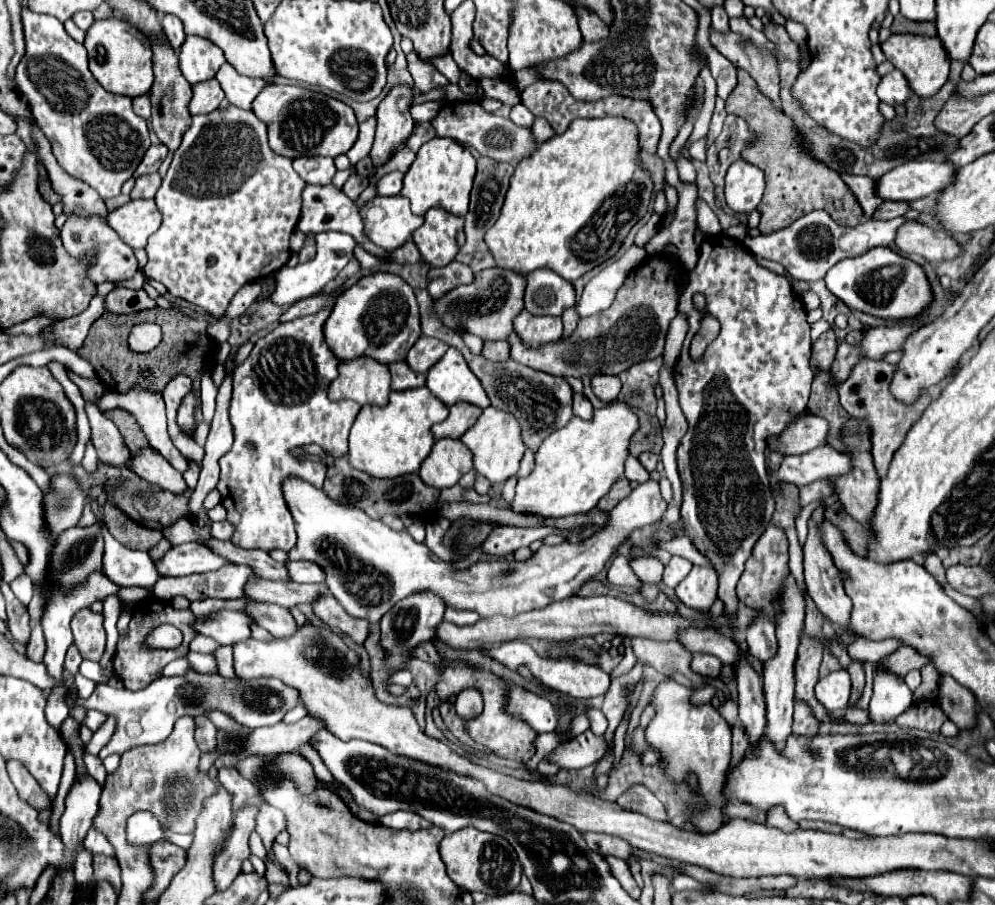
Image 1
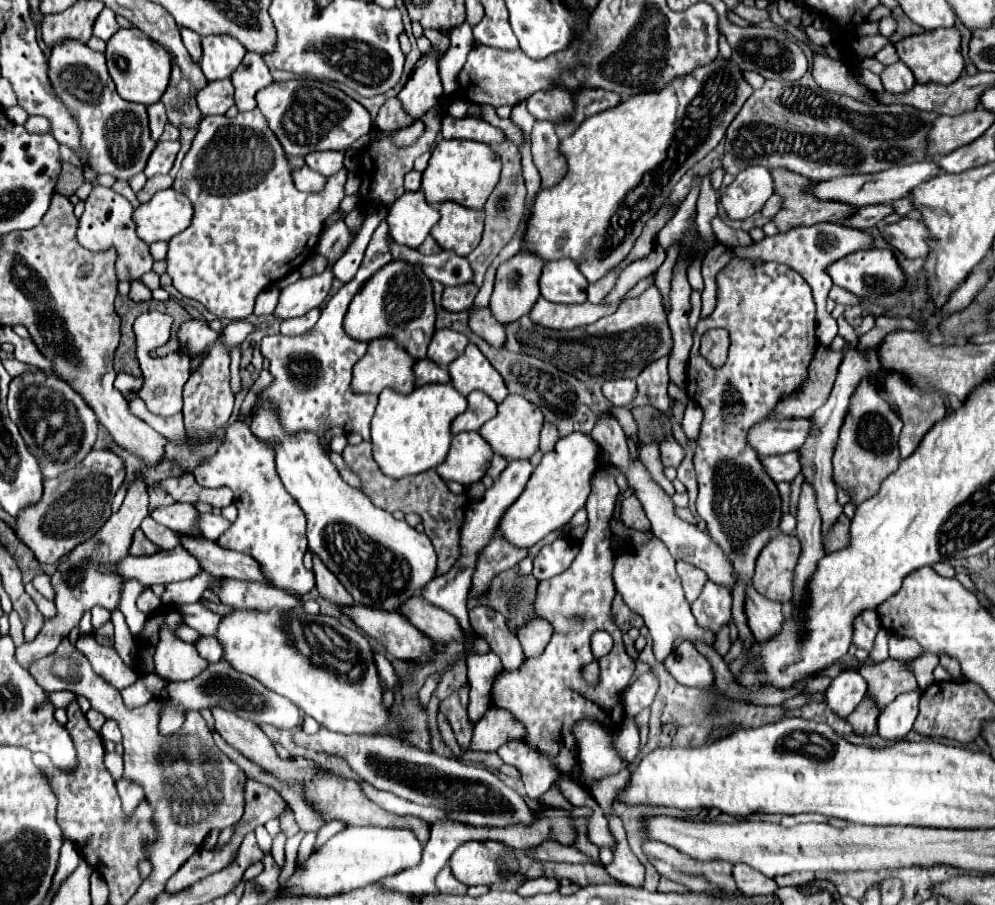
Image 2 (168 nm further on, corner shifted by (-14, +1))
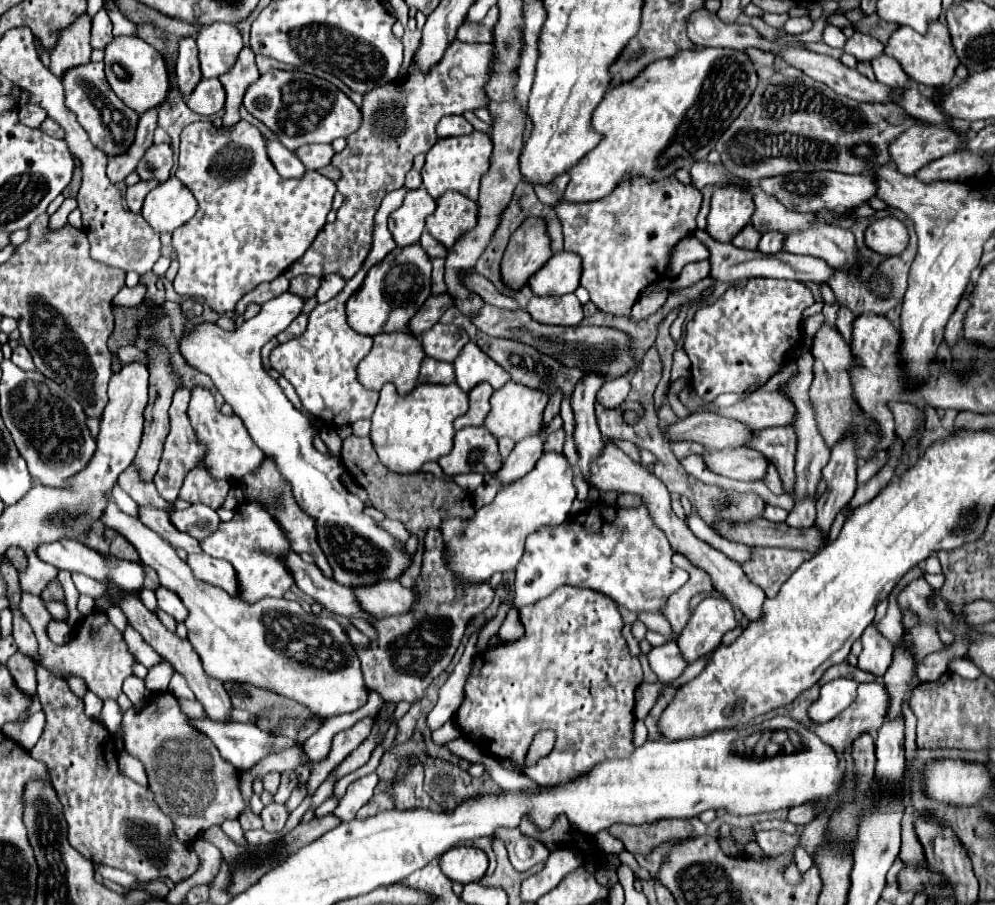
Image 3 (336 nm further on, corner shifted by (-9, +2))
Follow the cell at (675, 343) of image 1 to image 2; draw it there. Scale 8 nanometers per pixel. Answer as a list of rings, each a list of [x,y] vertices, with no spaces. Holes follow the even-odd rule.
[[[821,222],[821,224],[813,224],[813,226],[797,226],[791,228],[789,232],[783,234],[775,234],[775,236],[765,236],[761,242],[743,248],[743,246],[723,246],[717,244],[715,248],[711,248],[705,254],[703,266],[701,266],[701,274],[705,280],[705,288],[703,288],[703,308],[701,308],[701,318],[705,318],[707,314],[713,312],[715,308],[715,294],[713,294],[713,282],[717,272],[729,262],[731,256],[739,256],[739,258],[761,258],[765,262],[781,262],[791,266],[793,270],[797,270],[807,284],[813,288],[813,298],[817,304],[817,338],[819,344],[831,344],[831,340],[837,336],[837,322],[833,320],[833,316],[829,316],[829,312],[825,310],[825,300],[827,294],[833,286],[831,276],[827,274],[827,266],[831,266],[831,262],[837,262],[839,258],[845,258],[847,254],[853,254],[855,250],[871,250],[873,248],[873,236],[865,230],[857,230],[857,228],[849,228],[849,226],[841,226],[841,224],[833,224],[833,222]]]

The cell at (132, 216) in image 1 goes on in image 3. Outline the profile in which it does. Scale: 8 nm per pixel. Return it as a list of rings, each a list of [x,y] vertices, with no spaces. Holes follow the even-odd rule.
[[[170,177],[166,183],[148,193],[142,207],[142,217],[154,231],[172,233],[188,223],[196,211],[198,201],[192,191],[186,189],[186,185],[182,185],[176,177]]]

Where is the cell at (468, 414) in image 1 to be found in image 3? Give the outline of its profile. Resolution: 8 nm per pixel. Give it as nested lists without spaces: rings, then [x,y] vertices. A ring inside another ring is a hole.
[[[478,383],[478,385],[468,393],[468,397],[470,397],[470,409],[468,409],[468,413],[464,413],[462,417],[458,417],[458,419],[454,421],[454,427],[456,427],[456,429],[464,429],[464,427],[468,427],[468,425],[482,425],[484,419],[486,419],[486,415],[488,415],[488,411],[490,411],[488,399],[490,399],[492,391],[494,391],[494,389],[492,389],[488,383]]]

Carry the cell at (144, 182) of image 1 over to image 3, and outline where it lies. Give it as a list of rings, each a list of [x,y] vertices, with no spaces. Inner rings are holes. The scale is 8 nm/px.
[[[156,179],[140,181],[140,183],[132,185],[132,187],[128,187],[128,191],[126,191],[126,203],[128,203],[128,209],[130,209],[132,213],[140,213],[146,195],[148,195],[154,187],[158,187],[158,181],[156,181]]]

